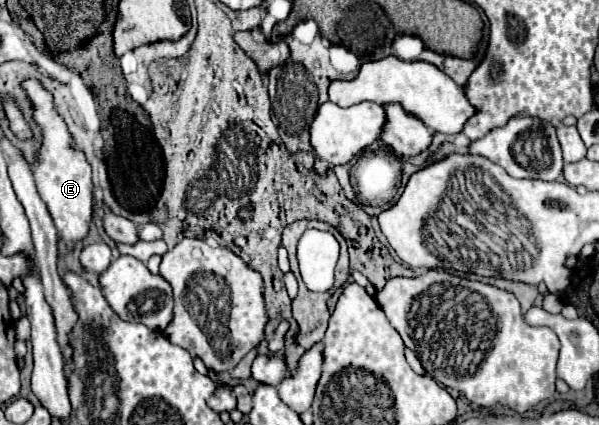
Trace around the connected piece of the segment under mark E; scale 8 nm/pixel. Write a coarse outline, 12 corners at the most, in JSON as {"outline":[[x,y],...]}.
{"outline":[[39,81],[23,89],[41,127],[35,185],[59,237],[89,231],[91,167]]}

